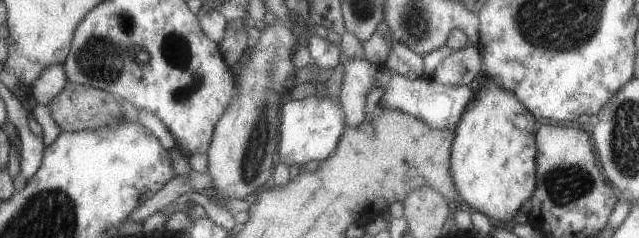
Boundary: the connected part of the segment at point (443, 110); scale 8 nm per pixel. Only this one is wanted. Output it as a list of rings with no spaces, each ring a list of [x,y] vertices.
[[[375,64],[379,66],[374,80],[374,88],[381,89],[384,93],[378,102],[378,109],[402,110],[413,116],[419,117],[434,129],[454,130],[466,106],[472,101],[474,86],[455,86],[438,83],[432,78],[421,76],[419,78],[407,78],[386,64]]]

